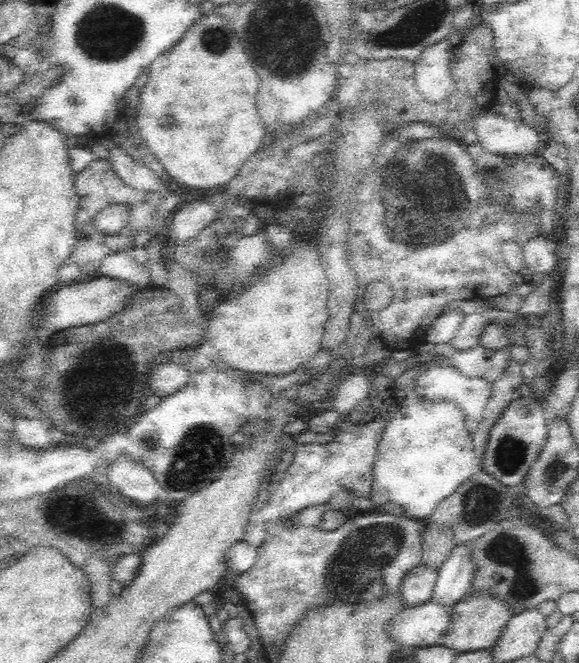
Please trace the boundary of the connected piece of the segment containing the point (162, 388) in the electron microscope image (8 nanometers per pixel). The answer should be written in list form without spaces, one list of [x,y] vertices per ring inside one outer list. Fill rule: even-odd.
[[[164,362],[160,364],[158,368],[152,368],[150,372],[150,390],[154,395],[159,396],[160,398],[170,396],[172,392],[180,390],[184,386],[188,378],[189,372],[178,364],[178,362]]]

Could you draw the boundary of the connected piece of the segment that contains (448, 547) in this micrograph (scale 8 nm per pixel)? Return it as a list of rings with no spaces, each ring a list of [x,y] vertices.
[[[430,527],[423,530],[421,564],[438,570],[450,558],[455,544],[450,527]]]

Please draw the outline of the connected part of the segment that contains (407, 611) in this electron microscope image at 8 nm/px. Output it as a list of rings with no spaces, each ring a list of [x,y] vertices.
[[[428,600],[420,606],[405,607],[389,623],[390,640],[400,645],[426,647],[442,645],[451,624],[450,607]]]

